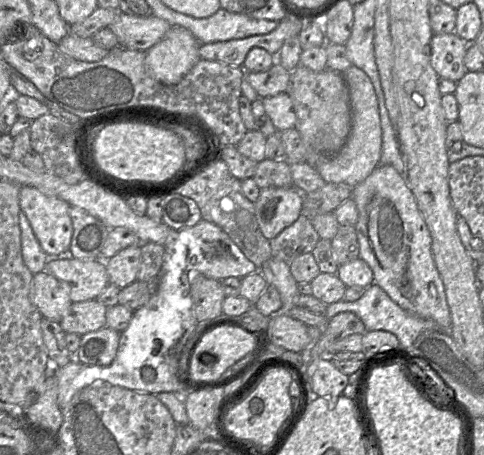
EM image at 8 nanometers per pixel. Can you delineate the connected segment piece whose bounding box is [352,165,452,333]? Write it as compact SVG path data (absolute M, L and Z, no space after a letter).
M378 165L363 182L353 187L352 199L359 211L355 226L360 247L359 257L372 269L374 283L405 311L417 317L432 320L439 329L450 333L451 312L444 283L434 261L430 231L405 178L391 165Z

